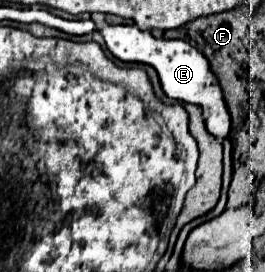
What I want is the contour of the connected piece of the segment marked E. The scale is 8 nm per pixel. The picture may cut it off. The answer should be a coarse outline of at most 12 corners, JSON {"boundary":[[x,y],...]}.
{"boundary":[[107,26],[123,62],[151,64],[169,98],[201,106],[219,142],[231,120],[219,80],[189,42]]}

